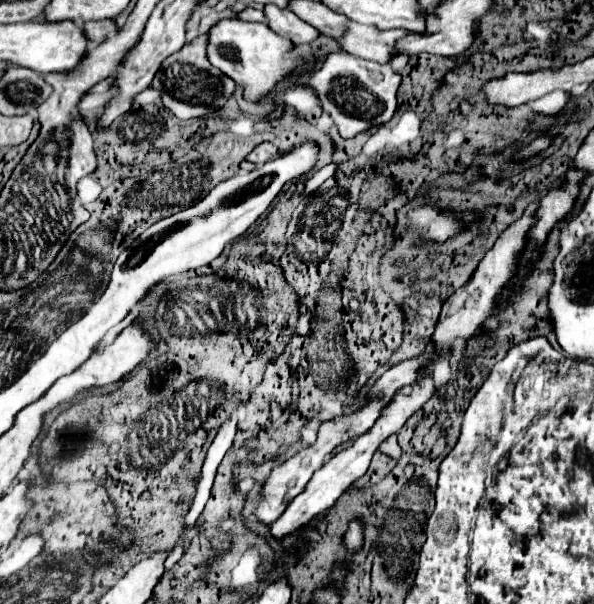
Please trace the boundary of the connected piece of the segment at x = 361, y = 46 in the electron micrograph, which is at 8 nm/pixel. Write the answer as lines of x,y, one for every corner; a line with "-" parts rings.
351,22
347,26
347,34
339,40
339,44
347,54
353,54
353,56
359,56
365,60
373,60
379,64
389,64
395,58
393,54
397,52
397,40
405,38
409,34
415,34
415,32
409,32
409,30
377,30
373,26
361,26
361,24

